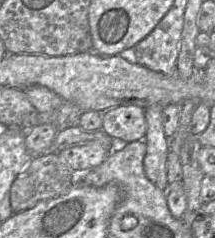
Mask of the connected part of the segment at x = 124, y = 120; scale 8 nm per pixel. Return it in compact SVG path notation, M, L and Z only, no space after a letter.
M137 105L113 107L102 114L102 129L114 140L126 143L145 139L147 121L145 109Z

